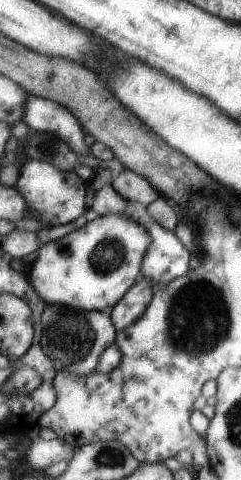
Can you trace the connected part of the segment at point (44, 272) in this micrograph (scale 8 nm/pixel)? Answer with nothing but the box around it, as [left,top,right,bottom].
[29,214,151,377]

